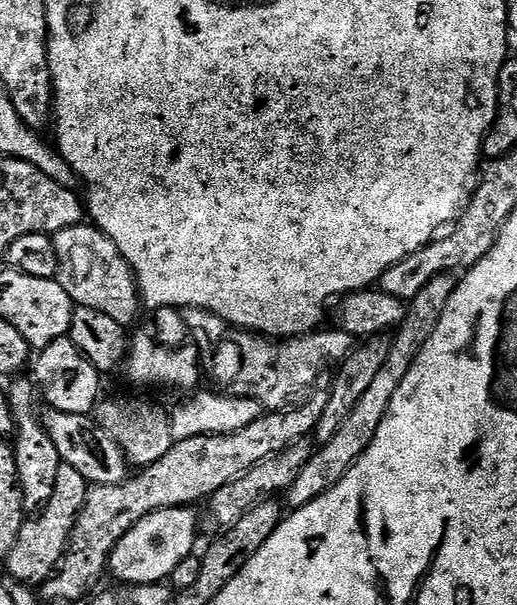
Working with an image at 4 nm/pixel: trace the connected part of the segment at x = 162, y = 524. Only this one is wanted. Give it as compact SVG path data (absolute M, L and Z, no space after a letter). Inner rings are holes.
M169 507L160 509L156 513L148 513L148 517L144 517L144 521L136 521L136 525L132 529L128 529L128 533L124 533L124 537L120 537L120 541L114 547L114 551L110 555L109 574L115 575L118 578L115 580L119 584L131 587L166 583L176 569L176 565L180 565L180 561L184 561L189 555L195 554L194 538L198 535L198 515L194 511L197 510L190 507Z

